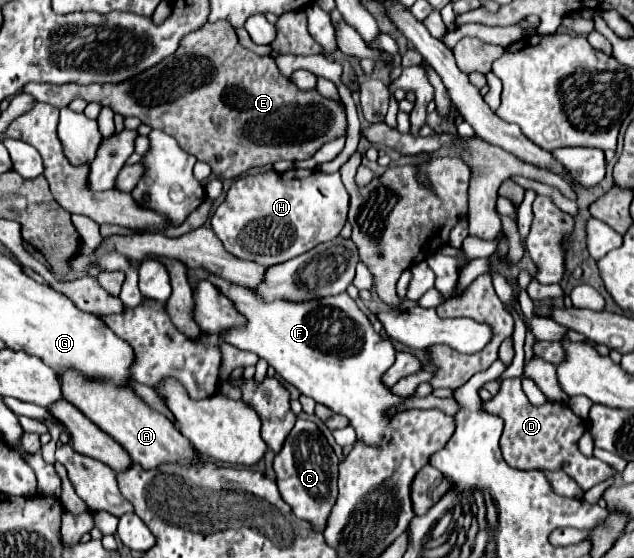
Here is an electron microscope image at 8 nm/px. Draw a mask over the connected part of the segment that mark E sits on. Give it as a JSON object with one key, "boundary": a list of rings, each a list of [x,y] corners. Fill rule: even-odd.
{"boundary":[[[223,20],[213,22],[213,24],[209,22],[209,24],[205,24],[199,32],[191,32],[189,36],[185,36],[185,38],[181,40],[179,50],[177,50],[173,56],[165,58],[165,60],[163,60],[161,64],[157,64],[155,68],[151,68],[151,70],[147,70],[147,72],[143,72],[143,74],[139,74],[139,76],[127,80],[127,82],[121,82],[121,84],[87,84],[87,86],[79,86],[79,84],[51,86],[51,84],[35,84],[35,82],[33,82],[33,84],[27,84],[25,92],[31,94],[31,96],[35,96],[39,102],[47,102],[47,104],[57,106],[57,108],[67,106],[67,104],[69,104],[71,100],[75,100],[75,98],[83,98],[85,102],[99,102],[101,106],[109,106],[109,108],[113,108],[117,114],[121,114],[121,116],[125,116],[125,118],[127,118],[127,116],[135,116],[135,118],[139,118],[143,124],[149,124],[151,128],[157,128],[157,130],[167,132],[169,136],[173,136],[185,152],[193,154],[199,162],[207,162],[207,164],[213,168],[213,174],[215,174],[217,178],[221,178],[221,180],[223,180],[223,178],[237,178],[239,174],[243,174],[243,172],[247,172],[247,170],[251,170],[251,168],[265,168],[265,166],[269,166],[269,164],[273,164],[273,162],[277,162],[277,160],[291,160],[291,162],[307,160],[307,158],[311,158],[323,144],[327,144],[327,142],[331,142],[331,140],[335,140],[335,138],[347,136],[347,114],[345,114],[345,106],[343,106],[341,102],[331,100],[331,98],[325,98],[325,96],[321,96],[317,90],[301,90],[301,88],[297,88],[289,78],[285,78],[285,76],[279,72],[279,68],[277,68],[277,64],[275,64],[273,58],[269,58],[269,56],[257,56],[257,54],[253,54],[251,50],[243,48],[243,46],[237,42],[237,34],[235,34],[233,26],[227,24],[227,22],[223,22]]]}

